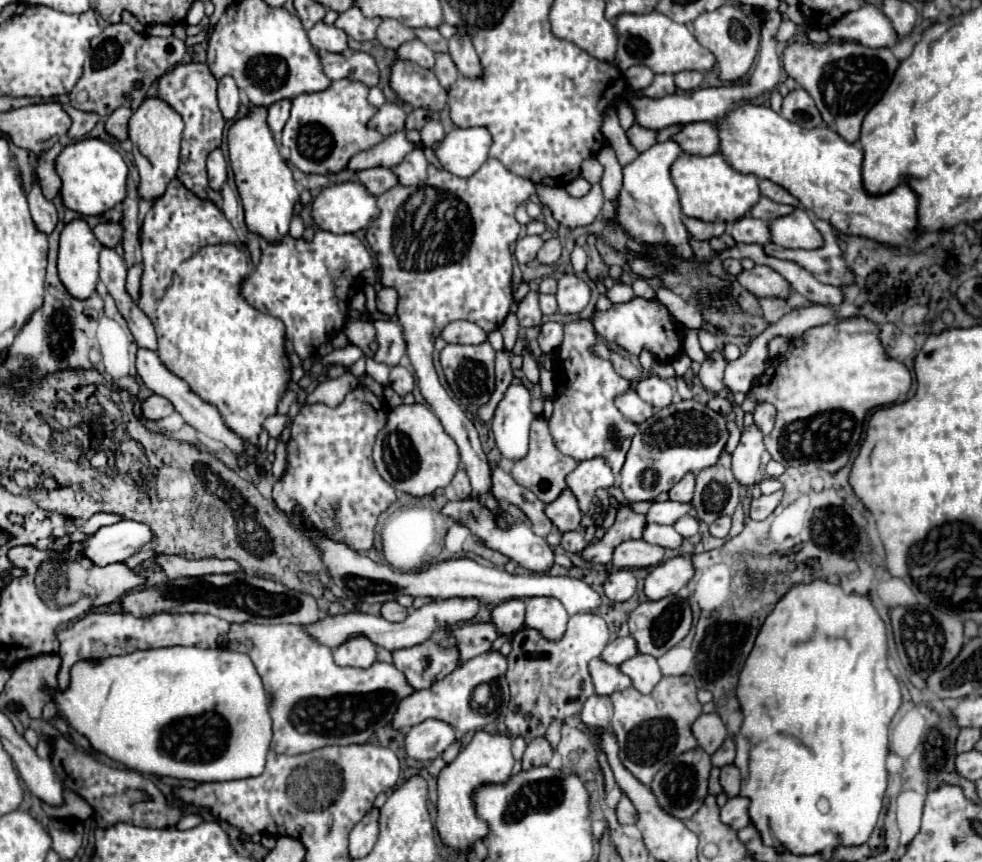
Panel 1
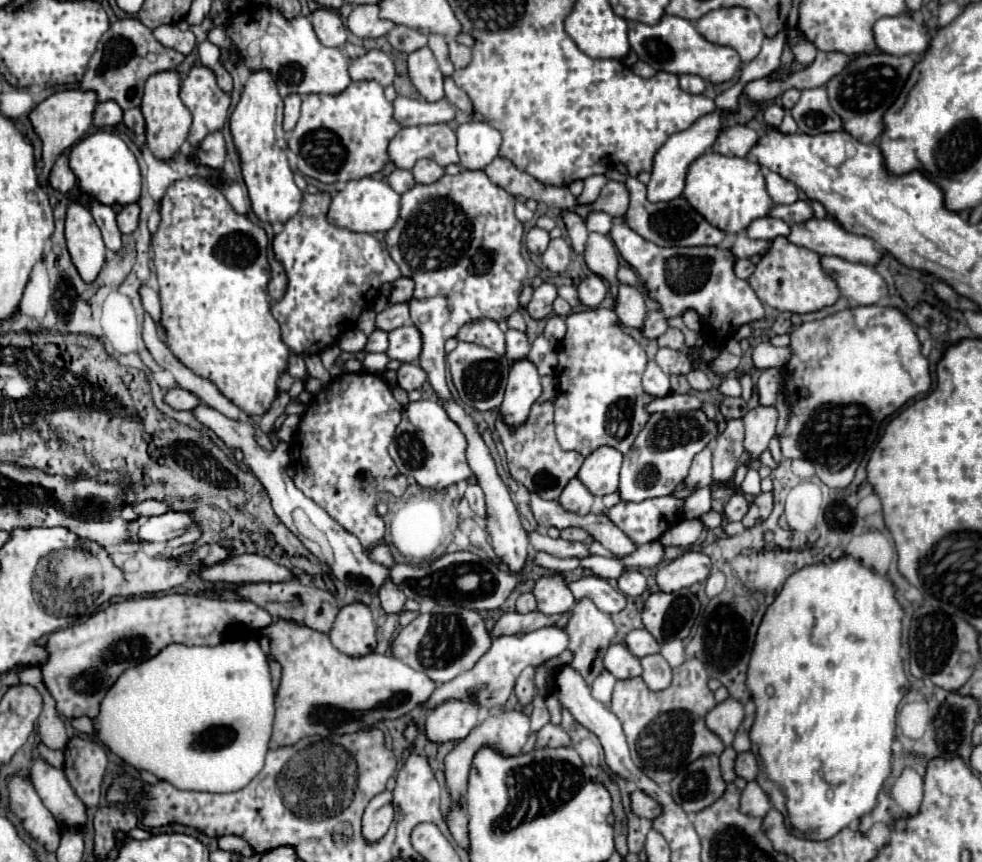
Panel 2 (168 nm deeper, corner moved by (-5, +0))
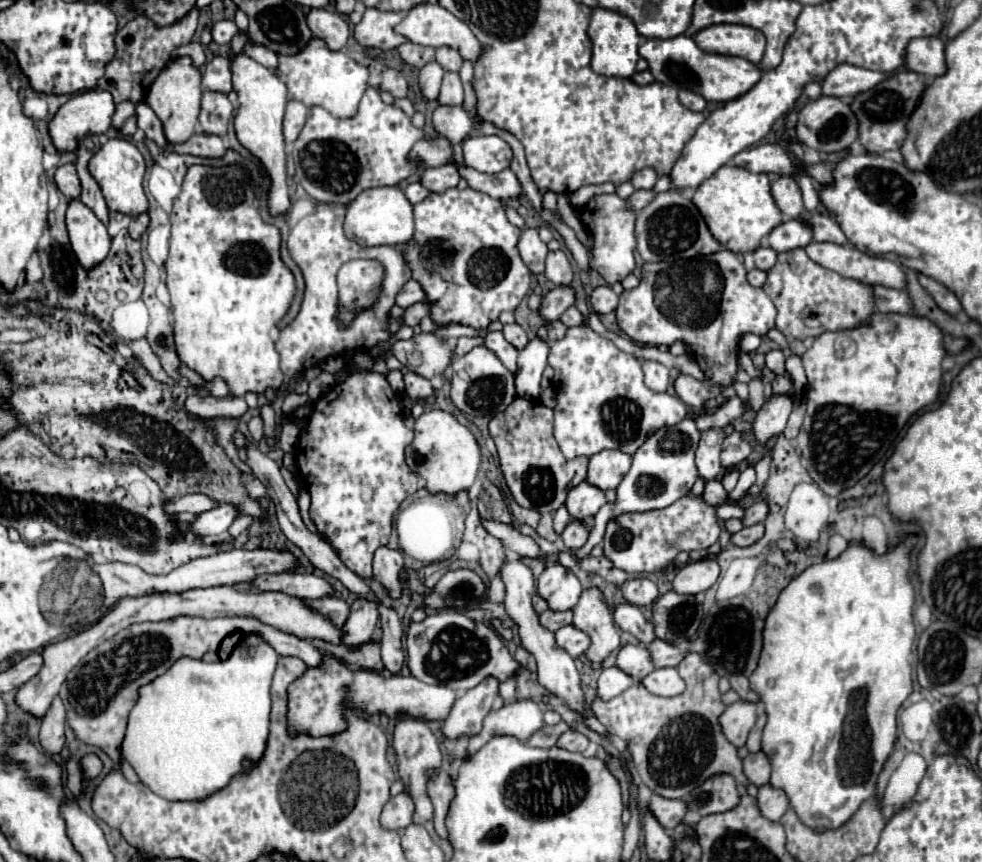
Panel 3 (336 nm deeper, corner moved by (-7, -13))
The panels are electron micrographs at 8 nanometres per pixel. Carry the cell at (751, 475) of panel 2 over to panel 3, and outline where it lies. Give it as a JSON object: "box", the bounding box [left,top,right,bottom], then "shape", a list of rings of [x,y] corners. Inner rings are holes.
{"box":[721,466,741,492],"shape":[[[735,466],[735,468],[731,468],[729,472],[725,472],[725,474],[723,474],[723,478],[721,478],[721,484],[725,486],[725,490],[727,490],[727,492],[731,492],[731,490],[735,488],[739,474],[741,474],[741,472],[739,472],[739,468],[737,468],[737,466]]]}

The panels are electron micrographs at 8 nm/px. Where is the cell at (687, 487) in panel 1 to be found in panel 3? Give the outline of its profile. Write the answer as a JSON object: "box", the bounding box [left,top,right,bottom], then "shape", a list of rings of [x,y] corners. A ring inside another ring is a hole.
{"box":[695,428,725,480],"shape":[[[711,428],[711,430],[701,432],[695,462],[697,462],[697,468],[699,468],[699,476],[705,478],[705,480],[713,480],[721,472],[719,454],[721,454],[723,438],[725,438],[725,434],[723,434],[721,428]]]}

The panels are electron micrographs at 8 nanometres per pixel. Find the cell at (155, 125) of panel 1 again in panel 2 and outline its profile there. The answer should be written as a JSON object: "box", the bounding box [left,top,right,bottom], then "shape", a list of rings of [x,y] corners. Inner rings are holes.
{"box":[141,71,191,161],"shape":[[[165,71],[149,77],[145,83],[145,95],[141,103],[141,113],[145,117],[145,129],[147,129],[147,149],[161,161],[173,159],[181,145],[187,139],[187,133],[191,129],[191,113],[179,99],[179,83],[181,75],[175,71]]]}

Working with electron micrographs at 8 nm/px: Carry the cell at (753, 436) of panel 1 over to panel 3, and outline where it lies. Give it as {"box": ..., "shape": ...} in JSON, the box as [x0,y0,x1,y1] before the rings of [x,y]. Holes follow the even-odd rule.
{"box":[753,394,793,446],"shape":[[[773,394],[757,412],[757,418],[753,422],[753,434],[755,438],[765,446],[765,442],[775,436],[781,434],[787,418],[793,410],[793,398],[787,394]]]}

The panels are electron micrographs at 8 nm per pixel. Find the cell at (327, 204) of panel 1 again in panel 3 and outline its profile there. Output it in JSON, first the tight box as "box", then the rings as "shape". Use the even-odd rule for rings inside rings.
{"box":[345,186,413,246],"shape":[[[399,186],[369,188],[361,192],[349,206],[345,218],[345,236],[361,246],[397,246],[413,238],[413,204],[405,198]]]}

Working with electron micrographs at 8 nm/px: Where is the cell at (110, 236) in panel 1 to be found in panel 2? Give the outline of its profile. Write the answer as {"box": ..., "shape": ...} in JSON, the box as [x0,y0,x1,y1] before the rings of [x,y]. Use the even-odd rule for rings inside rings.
{"box":[117,203,139,233],"shape":[[[131,203],[123,207],[123,211],[117,215],[117,227],[121,233],[135,233],[139,223],[139,205]]]}

